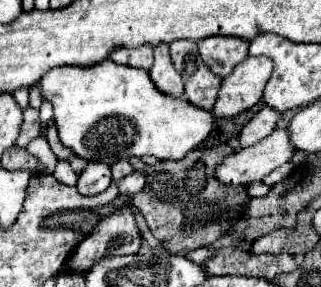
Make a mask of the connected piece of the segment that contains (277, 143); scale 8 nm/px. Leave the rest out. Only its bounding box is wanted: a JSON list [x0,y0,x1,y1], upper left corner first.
[215,129,295,186]

